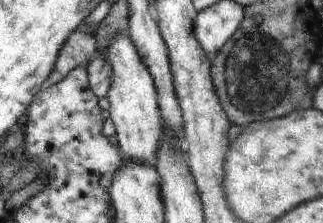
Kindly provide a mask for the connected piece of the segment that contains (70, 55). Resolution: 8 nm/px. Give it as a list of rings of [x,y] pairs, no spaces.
[[[79,29],[73,33],[60,53],[55,72],[45,81],[45,89],[64,80],[79,65],[88,65],[95,53],[96,39],[92,34],[81,33]]]

